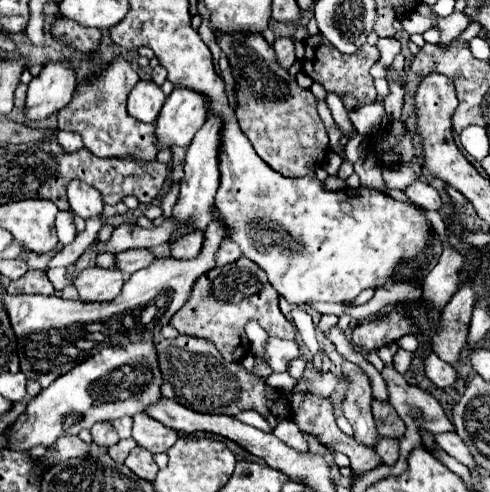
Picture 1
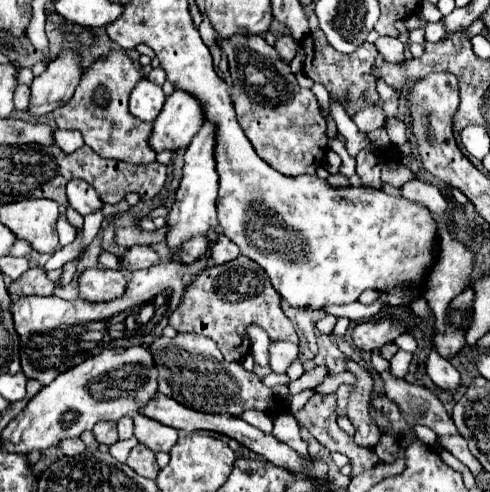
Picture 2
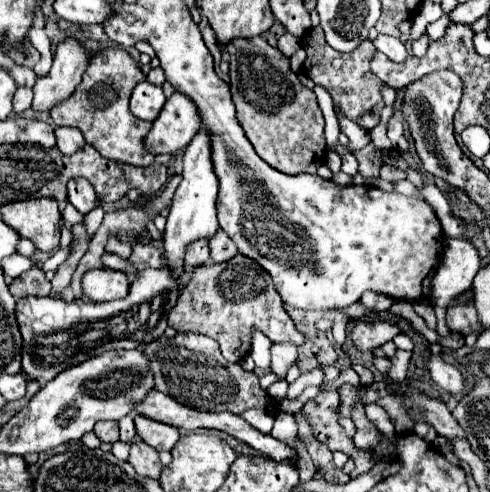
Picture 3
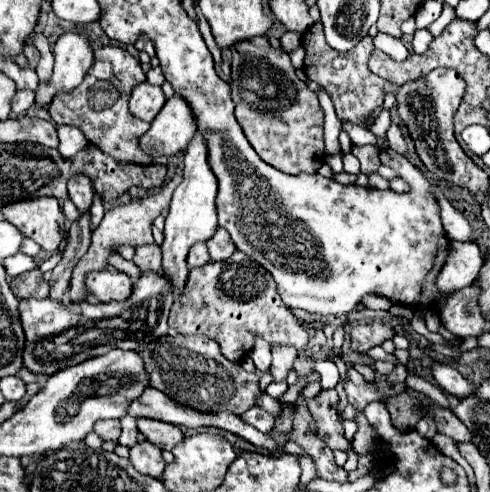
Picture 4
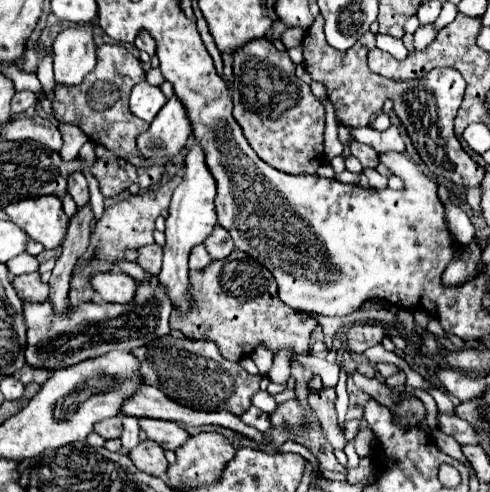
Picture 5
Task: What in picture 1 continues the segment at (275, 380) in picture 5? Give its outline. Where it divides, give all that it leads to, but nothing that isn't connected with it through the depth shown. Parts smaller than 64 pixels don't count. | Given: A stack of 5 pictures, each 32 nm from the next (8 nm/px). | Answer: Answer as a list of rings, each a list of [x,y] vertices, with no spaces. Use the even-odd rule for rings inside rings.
[[[270,338],[266,346],[266,362],[274,372],[286,372],[288,364],[298,358],[298,344],[290,340],[280,340],[280,338]]]

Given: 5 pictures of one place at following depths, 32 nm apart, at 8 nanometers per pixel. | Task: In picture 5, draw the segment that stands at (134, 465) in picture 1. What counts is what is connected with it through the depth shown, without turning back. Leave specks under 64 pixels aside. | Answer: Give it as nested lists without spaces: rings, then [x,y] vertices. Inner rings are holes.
[[[144,440],[140,442],[132,452],[130,452],[132,462],[136,464],[138,470],[152,474],[152,476],[164,476],[166,468],[168,468],[168,460],[164,456],[164,450],[160,448],[160,444],[152,442],[152,440]]]

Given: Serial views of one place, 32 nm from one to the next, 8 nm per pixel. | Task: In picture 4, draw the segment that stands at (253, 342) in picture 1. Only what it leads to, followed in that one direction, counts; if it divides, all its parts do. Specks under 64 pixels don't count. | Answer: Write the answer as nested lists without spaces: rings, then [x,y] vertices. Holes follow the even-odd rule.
[[[262,338],[256,340],[256,350],[250,352],[250,358],[254,360],[254,364],[256,364],[256,368],[258,368],[260,372],[268,372],[268,368],[270,368],[270,360],[272,360],[268,342],[262,340]]]

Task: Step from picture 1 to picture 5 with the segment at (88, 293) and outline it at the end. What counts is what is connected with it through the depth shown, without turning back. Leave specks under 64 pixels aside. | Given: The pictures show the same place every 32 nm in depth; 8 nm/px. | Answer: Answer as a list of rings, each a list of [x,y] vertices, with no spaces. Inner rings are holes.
[[[106,272],[106,274],[94,274],[92,286],[106,302],[128,304],[128,300],[132,300],[132,296],[136,294],[138,282],[124,272]]]

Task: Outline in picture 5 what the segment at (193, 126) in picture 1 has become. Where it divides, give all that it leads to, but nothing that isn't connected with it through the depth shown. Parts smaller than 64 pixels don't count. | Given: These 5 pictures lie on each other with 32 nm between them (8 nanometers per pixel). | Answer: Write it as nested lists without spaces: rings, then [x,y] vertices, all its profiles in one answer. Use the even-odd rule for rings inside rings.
[[[172,96],[164,108],[156,114],[150,128],[138,136],[138,152],[144,158],[152,156],[176,156],[192,136],[186,110],[176,96]]]

